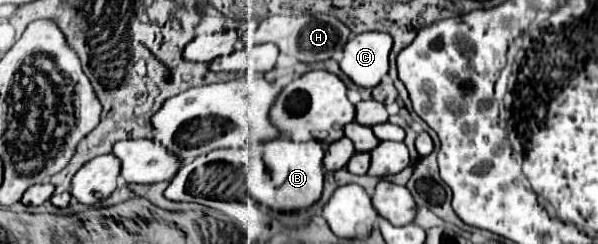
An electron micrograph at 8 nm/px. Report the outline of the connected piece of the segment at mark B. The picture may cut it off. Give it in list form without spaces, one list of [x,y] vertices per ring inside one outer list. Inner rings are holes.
[[[267,140],[251,148],[251,172],[247,180],[247,192],[269,208],[291,212],[307,208],[319,200],[323,190],[323,156],[321,142],[293,142],[293,140]]]

